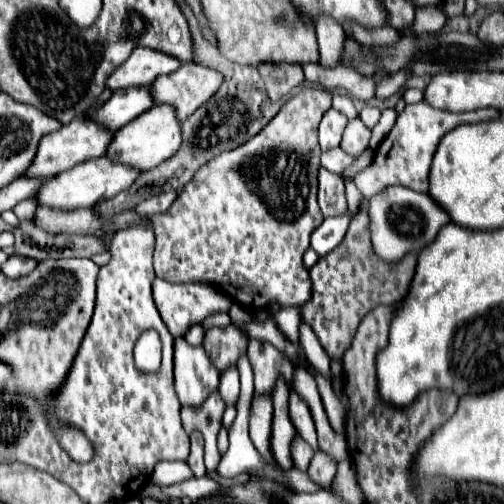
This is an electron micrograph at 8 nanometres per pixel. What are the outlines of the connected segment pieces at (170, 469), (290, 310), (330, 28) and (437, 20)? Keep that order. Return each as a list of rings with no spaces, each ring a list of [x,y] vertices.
[[[184,461],[158,463],[156,471],[152,473],[152,479],[156,479],[156,483],[164,483],[164,485],[176,485],[176,483],[188,481],[190,477],[192,477],[192,471]]]
[[[286,307],[286,309],[280,309],[276,313],[276,323],[280,327],[280,331],[292,339],[292,341],[298,341],[298,335],[300,335],[300,325],[302,325],[302,315],[296,307]]]
[[[320,15],[316,35],[318,35],[318,45],[320,45],[320,55],[322,55],[324,67],[336,67],[336,63],[340,59],[340,49],[346,39],[340,23],[332,21],[326,15],[324,17]]]
[[[420,7],[416,9],[416,19],[410,29],[412,35],[420,33],[438,33],[446,23],[446,15],[438,7]]]

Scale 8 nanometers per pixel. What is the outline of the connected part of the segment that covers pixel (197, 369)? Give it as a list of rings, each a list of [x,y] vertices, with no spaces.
[[[184,339],[174,343],[176,395],[186,407],[200,407],[210,391],[218,389],[220,371],[204,355],[202,347],[188,347]]]

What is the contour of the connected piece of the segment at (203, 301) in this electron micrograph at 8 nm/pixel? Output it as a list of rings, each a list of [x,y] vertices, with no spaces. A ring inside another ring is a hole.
[[[154,279],[152,297],[154,297],[156,309],[158,309],[164,325],[172,333],[172,337],[184,337],[192,325],[202,323],[208,315],[218,313],[218,311],[228,311],[232,307],[232,301],[228,299],[228,295],[224,295],[222,291],[218,291],[216,287],[210,287],[210,285],[192,285],[192,283],[174,285],[174,283],[164,283],[162,279]]]

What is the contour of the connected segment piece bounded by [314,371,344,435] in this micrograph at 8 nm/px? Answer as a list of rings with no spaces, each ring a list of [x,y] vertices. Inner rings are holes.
[[[314,371],[314,379],[318,383],[318,391],[320,391],[320,397],[322,397],[322,403],[324,403],[324,409],[328,413],[328,419],[330,419],[330,425],[332,429],[336,429],[340,435],[344,433],[344,409],[342,409],[342,403],[340,399],[334,395],[332,391],[332,385],[328,383],[328,379],[324,379],[320,373]]]

